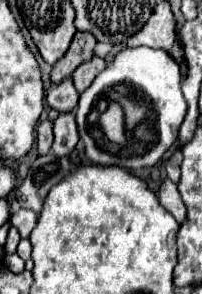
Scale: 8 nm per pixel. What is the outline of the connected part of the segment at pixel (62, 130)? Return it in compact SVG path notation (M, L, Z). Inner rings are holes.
M61 113L57 119L55 119L55 125L53 125L53 131L55 131L55 141L53 141L53 153L57 157L63 157L63 155L69 155L77 141L79 141L79 133L77 133L77 123L75 123L75 113Z

